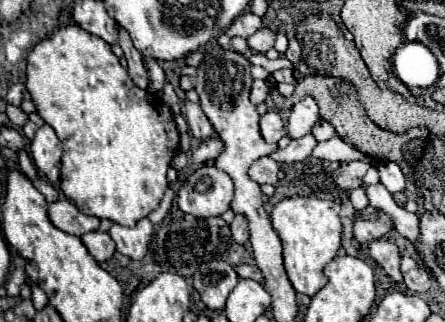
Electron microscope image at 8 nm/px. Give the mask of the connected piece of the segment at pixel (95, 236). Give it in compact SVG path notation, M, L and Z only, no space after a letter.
M89 232L81 236L85 248L89 250L89 254L97 260L97 262L105 262L115 254L115 242L111 240L111 236L107 232Z

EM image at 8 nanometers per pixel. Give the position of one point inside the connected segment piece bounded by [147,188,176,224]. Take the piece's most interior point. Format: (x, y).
(161, 211)

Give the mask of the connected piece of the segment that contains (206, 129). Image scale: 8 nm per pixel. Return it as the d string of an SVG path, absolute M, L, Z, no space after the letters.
M183 98L183 108L185 108L185 120L189 124L189 130L195 138L205 140L213 136L213 126L209 126L209 120L205 118L201 106L197 102L191 102L187 98Z

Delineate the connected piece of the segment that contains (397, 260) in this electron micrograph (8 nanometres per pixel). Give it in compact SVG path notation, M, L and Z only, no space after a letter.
M379 238L379 240L373 240L371 246L371 258L385 268L385 272L395 280L395 282L403 282L403 276L401 276L401 254L399 254L399 248L395 242L387 240L387 238Z

